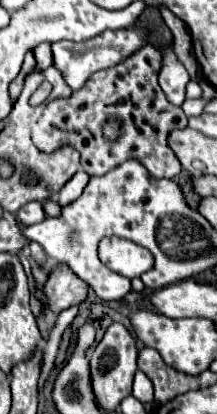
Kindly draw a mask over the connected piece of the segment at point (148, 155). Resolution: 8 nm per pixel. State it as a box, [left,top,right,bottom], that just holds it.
[32,44,188,178]

